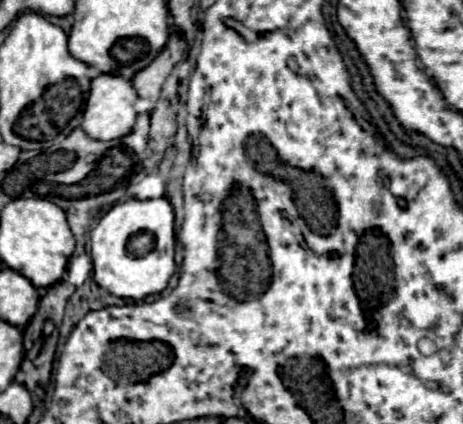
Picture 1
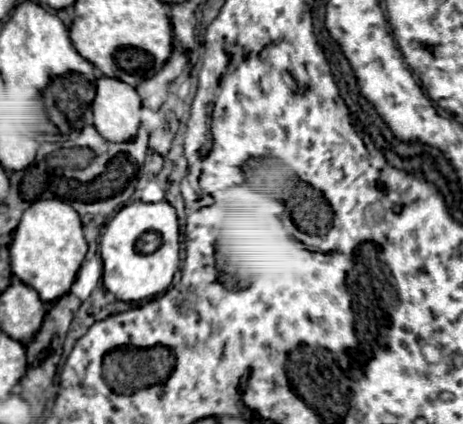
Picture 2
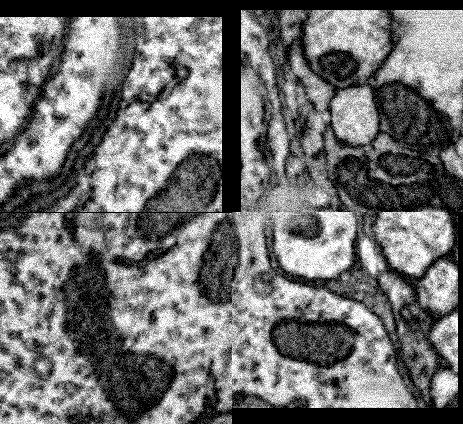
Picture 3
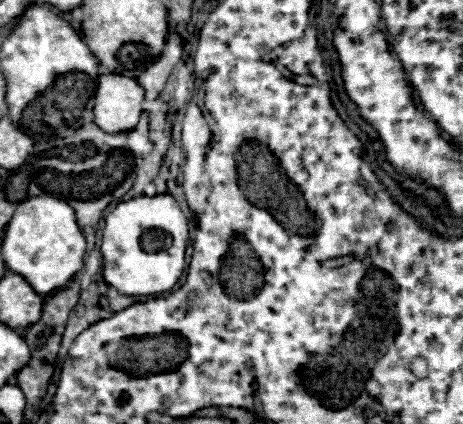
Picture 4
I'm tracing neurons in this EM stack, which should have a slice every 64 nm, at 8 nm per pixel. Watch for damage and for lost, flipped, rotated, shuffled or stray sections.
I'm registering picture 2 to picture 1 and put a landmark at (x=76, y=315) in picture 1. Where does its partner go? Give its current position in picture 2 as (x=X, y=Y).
(x=80, y=327)

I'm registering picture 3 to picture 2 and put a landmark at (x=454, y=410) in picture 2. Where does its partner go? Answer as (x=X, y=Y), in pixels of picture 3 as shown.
(x=16, y=401)

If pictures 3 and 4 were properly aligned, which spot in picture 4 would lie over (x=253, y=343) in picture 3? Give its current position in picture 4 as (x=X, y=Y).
(x=204, y=359)

